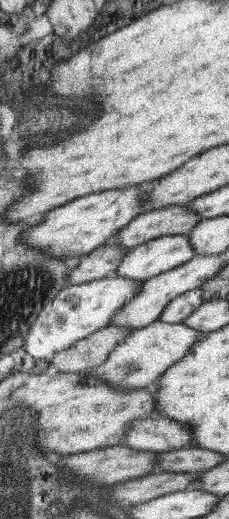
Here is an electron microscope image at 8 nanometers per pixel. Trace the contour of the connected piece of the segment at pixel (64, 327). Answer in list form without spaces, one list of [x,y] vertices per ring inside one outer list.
[[[115,275],[105,276],[104,278],[77,285],[64,286],[51,299],[51,302],[45,306],[42,312],[37,313],[24,336],[22,348],[35,361],[39,359],[49,360],[57,351],[66,350],[75,341],[85,338],[85,335],[94,333],[96,330],[107,326],[108,320],[113,316],[113,313],[138,293],[136,290],[140,284],[140,281]]]

